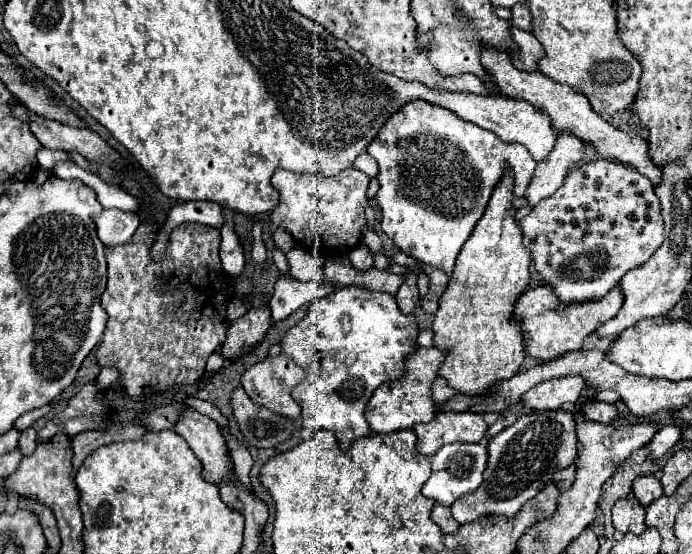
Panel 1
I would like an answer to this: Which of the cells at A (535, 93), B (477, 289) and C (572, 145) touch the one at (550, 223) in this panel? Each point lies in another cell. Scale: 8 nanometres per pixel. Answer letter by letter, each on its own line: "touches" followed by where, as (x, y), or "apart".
A: touches (641, 174)
B: touches (523, 243)
C: touches (557, 189)

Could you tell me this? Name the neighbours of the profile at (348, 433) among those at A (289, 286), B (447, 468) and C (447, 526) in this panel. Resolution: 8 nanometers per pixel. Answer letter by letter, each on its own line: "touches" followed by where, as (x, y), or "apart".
A: touches (321, 297)
B: apart
C: apart

